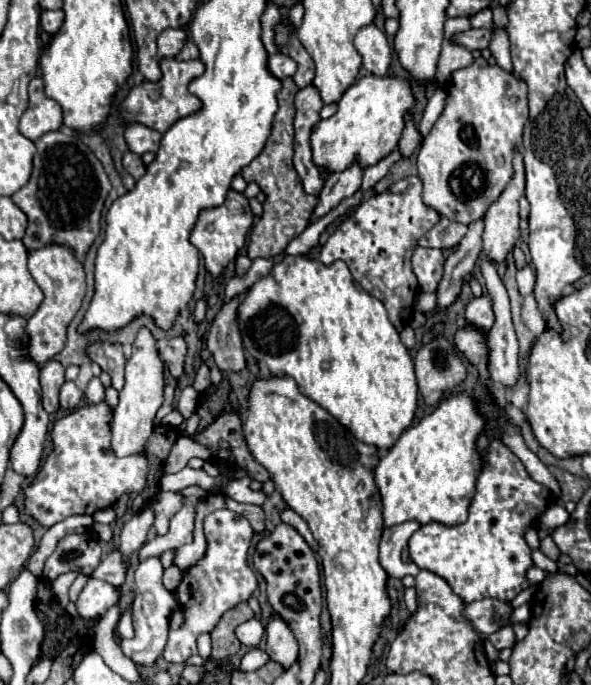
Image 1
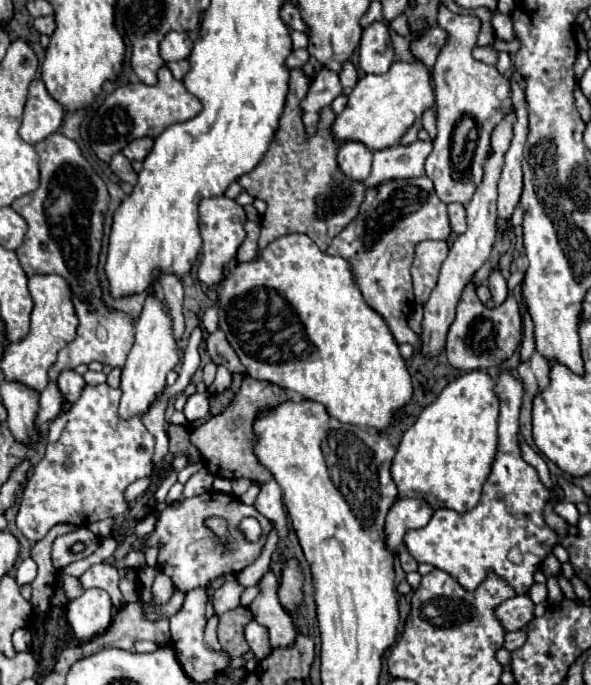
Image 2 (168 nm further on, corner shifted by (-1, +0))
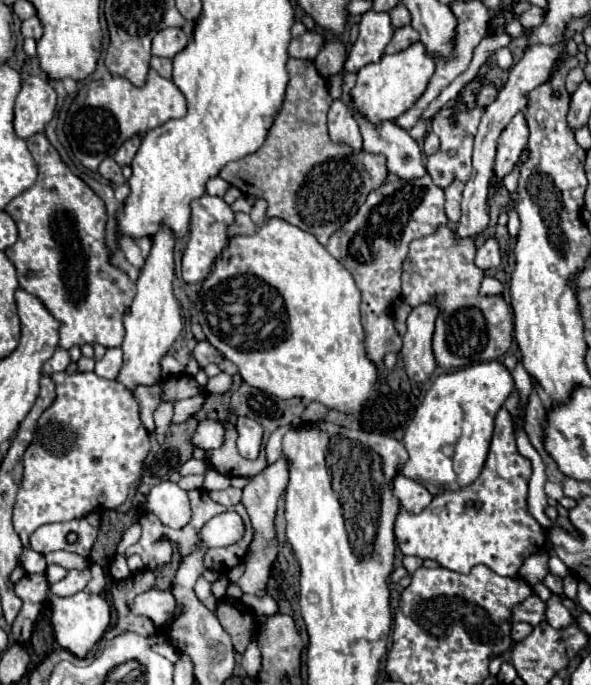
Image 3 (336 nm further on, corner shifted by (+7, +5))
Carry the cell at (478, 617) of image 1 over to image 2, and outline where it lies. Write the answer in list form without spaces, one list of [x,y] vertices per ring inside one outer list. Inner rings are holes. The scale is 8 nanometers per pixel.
[[[525,594],[525,596],[515,596],[515,598],[505,600],[501,606],[497,606],[495,616],[503,624],[503,628],[507,632],[511,632],[511,630],[525,628],[535,618],[533,610],[535,610],[535,604]]]

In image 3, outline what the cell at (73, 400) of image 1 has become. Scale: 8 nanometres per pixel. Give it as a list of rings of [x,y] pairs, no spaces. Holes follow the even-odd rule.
[[[57,349],[55,355],[49,359],[49,367],[53,373],[67,371],[69,365],[71,365],[71,359],[69,359],[69,351],[65,351],[65,349]]]

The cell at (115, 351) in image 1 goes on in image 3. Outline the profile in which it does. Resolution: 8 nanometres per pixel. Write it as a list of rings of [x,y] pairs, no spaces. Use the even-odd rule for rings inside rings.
[[[37,133],[27,139],[27,147],[37,165],[41,165],[41,173],[37,183],[9,201],[5,213],[9,213],[19,229],[19,239],[5,253],[17,269],[21,289],[37,295],[43,305],[63,323],[59,329],[59,347],[71,349],[75,345],[103,345],[107,349],[121,347],[125,327],[123,315],[129,309],[135,297],[135,283],[129,281],[125,273],[111,267],[107,263],[109,253],[105,249],[105,203],[95,195],[95,191],[81,181],[71,169],[63,163],[57,149],[49,143],[45,133]]]

